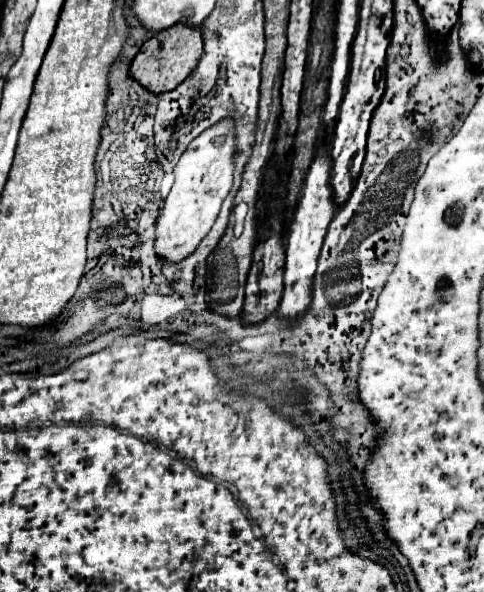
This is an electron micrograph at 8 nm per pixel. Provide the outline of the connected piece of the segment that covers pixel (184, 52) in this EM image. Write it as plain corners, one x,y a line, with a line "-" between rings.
173,24
163,32
163,38
157,42
155,36
147,40
139,54
135,56
131,64
131,76
139,80
147,90
159,94
177,88
191,72
197,68
199,58
203,54
203,40
201,40
201,28
189,28
185,24

